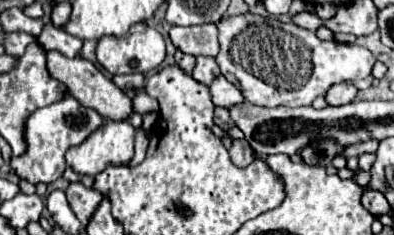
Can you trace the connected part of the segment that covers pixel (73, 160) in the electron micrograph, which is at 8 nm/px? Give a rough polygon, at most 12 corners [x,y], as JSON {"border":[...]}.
{"border":[[105,121],[65,161],[95,177],[133,157],[129,121]]}

